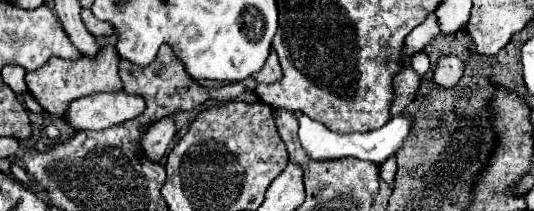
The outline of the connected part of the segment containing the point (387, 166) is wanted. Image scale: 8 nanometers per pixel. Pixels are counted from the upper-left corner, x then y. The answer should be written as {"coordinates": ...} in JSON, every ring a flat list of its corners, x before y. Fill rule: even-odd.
{"coordinates":[[389,157,389,159,381,165,381,181,385,181,385,183,391,187,391,185,393,185,393,179,395,179,395,171,397,171,395,157]]}

